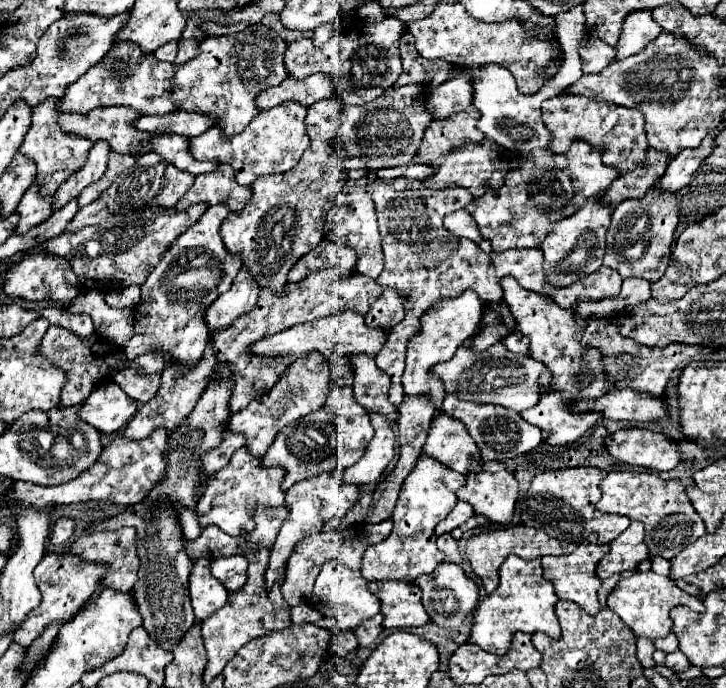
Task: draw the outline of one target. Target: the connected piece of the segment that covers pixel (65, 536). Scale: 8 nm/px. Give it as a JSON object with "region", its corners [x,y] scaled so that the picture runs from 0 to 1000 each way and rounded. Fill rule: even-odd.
{"region":[[[81,753],[76,762],[73,762],[73,776],[70,776],[70,785],[73,791],[87,791],[98,782],[103,770],[103,759],[101,753]]]}

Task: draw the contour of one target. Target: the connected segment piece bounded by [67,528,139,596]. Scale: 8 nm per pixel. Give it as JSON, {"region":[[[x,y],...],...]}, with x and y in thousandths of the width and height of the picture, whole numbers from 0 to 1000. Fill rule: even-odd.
{"region":[[[164,767],[158,773],[125,776],[125,782],[106,782],[106,791],[98,791],[98,799],[92,799],[92,805],[109,808],[117,817],[134,817],[134,820],[145,820],[147,823],[147,831],[136,843],[136,852],[134,852],[128,866],[136,866],[136,860],[142,855],[156,855],[156,858],[172,863],[189,846],[191,808],[186,805],[186,767]]]}

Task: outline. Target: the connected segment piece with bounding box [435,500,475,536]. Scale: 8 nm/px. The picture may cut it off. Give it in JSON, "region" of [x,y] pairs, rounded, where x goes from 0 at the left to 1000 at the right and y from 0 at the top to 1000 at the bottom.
{"region":[[[629,727],[627,738],[618,744],[618,750],[602,762],[599,776],[607,779],[607,776],[613,776],[613,773],[621,773],[624,767],[635,765],[638,759],[643,759],[652,747],[654,747],[654,744],[649,741],[649,733],[646,733],[643,727]]]}

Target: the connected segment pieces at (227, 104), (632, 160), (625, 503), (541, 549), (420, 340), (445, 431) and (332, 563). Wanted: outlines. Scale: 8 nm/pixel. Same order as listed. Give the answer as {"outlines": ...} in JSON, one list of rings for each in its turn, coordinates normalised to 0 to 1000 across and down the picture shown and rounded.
{"outlines":[[[[362,35],[307,55],[282,55],[274,70],[274,84],[258,90],[258,96],[247,96],[238,110],[236,142],[241,157],[293,169],[310,201],[335,192],[357,163],[351,160],[351,140],[373,125],[384,125],[398,110],[390,96],[393,70],[395,64]]],[[[784,137],[748,148],[748,177],[759,192],[759,224],[778,224],[789,203],[806,203],[831,221],[831,238],[847,241],[855,253],[891,238],[894,206],[886,186],[886,166],[880,160]]],[[[839,686],[825,701],[831,721],[822,730],[822,741],[833,747],[855,747],[869,756],[883,756],[888,762],[888,791],[894,797],[894,805],[927,811],[946,791],[971,776],[971,762],[946,724],[946,706],[955,706],[952,695],[913,698],[894,686]]],[[[712,762],[712,765],[696,767],[696,770],[682,770],[682,773],[649,779],[640,791],[640,805],[649,817],[652,834],[657,840],[663,840],[665,855],[676,863],[687,849],[687,837],[685,837],[687,823],[701,805],[712,805],[720,814],[737,814],[737,811],[745,811],[745,808],[753,808],[753,805],[756,808],[778,808],[778,805],[787,805],[792,797],[795,797],[795,791],[778,791],[778,788],[770,788],[770,785],[748,776],[748,770],[737,770],[737,767],[720,765],[720,762]]],[[[640,422],[632,433],[627,436],[610,436],[605,445],[596,445],[588,456],[580,462],[580,483],[566,491],[563,506],[561,506],[561,535],[555,544],[555,564],[561,576],[588,576],[594,587],[599,590],[599,605],[607,602],[607,587],[613,578],[610,558],[605,549],[594,549],[594,532],[621,520],[635,497],[640,497],[646,488],[654,485],[663,459],[665,459],[668,442],[660,436],[660,430],[652,422]]],[[[607,602],[594,613],[583,660],[635,689],[660,683],[657,672],[663,669],[660,651],[654,648],[654,642],[649,642],[643,622],[616,602]]],[[[450,814],[442,823],[442,831],[434,843],[434,855],[431,855],[431,866],[428,866],[428,881],[434,887],[439,887],[448,895],[459,895],[470,904],[472,916],[489,916],[489,910],[494,910],[500,901],[517,895],[525,884],[525,875],[519,866],[514,866],[506,855],[506,843],[500,840],[497,831],[489,831],[483,826],[478,826],[472,817],[467,814]]]]}

